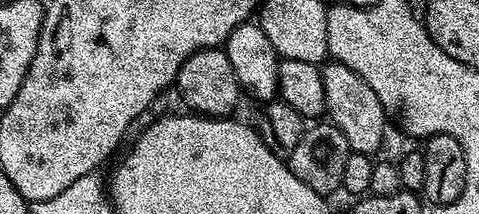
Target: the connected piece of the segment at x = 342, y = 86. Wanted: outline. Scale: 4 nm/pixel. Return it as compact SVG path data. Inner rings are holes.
M327 62L322 65L321 71L325 82L326 119L335 124L341 134L345 134L345 142L349 142L352 152L374 157L387 136L389 113L381 106L381 98L377 98L369 82L365 82L361 74L349 70L349 66Z

